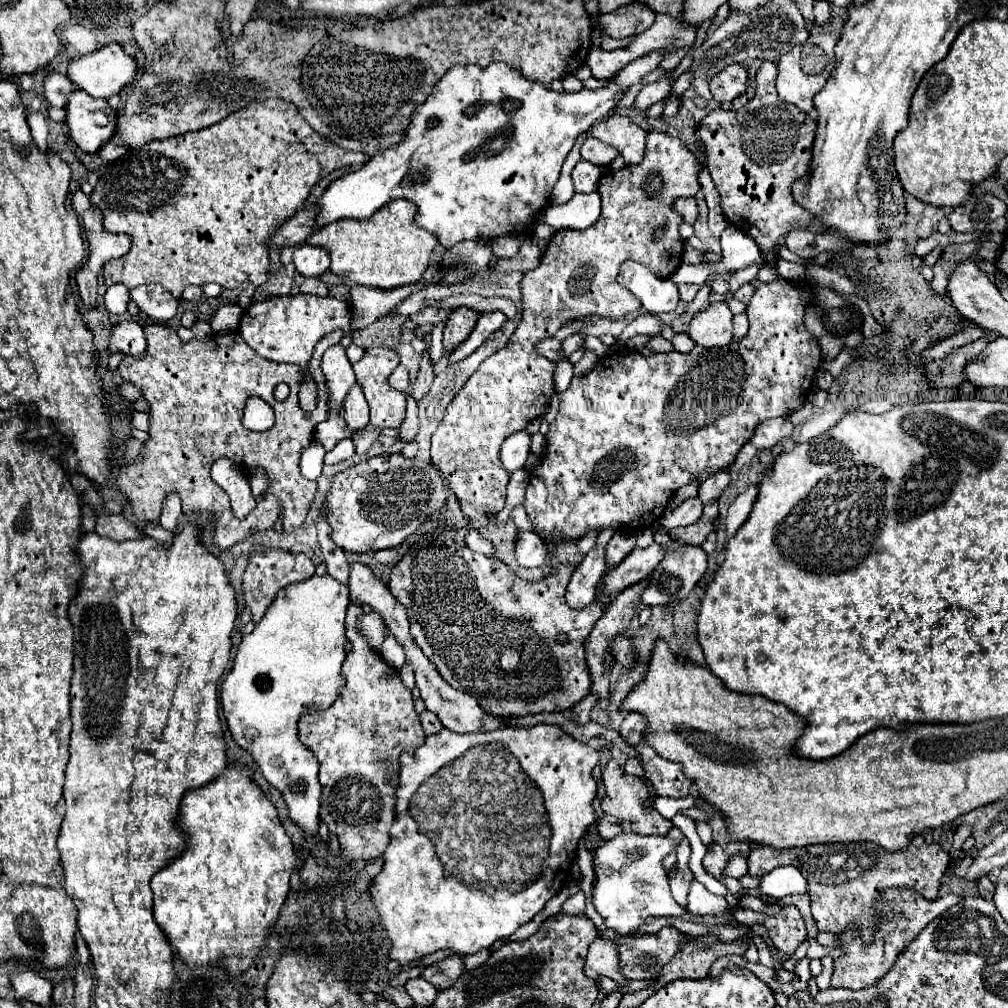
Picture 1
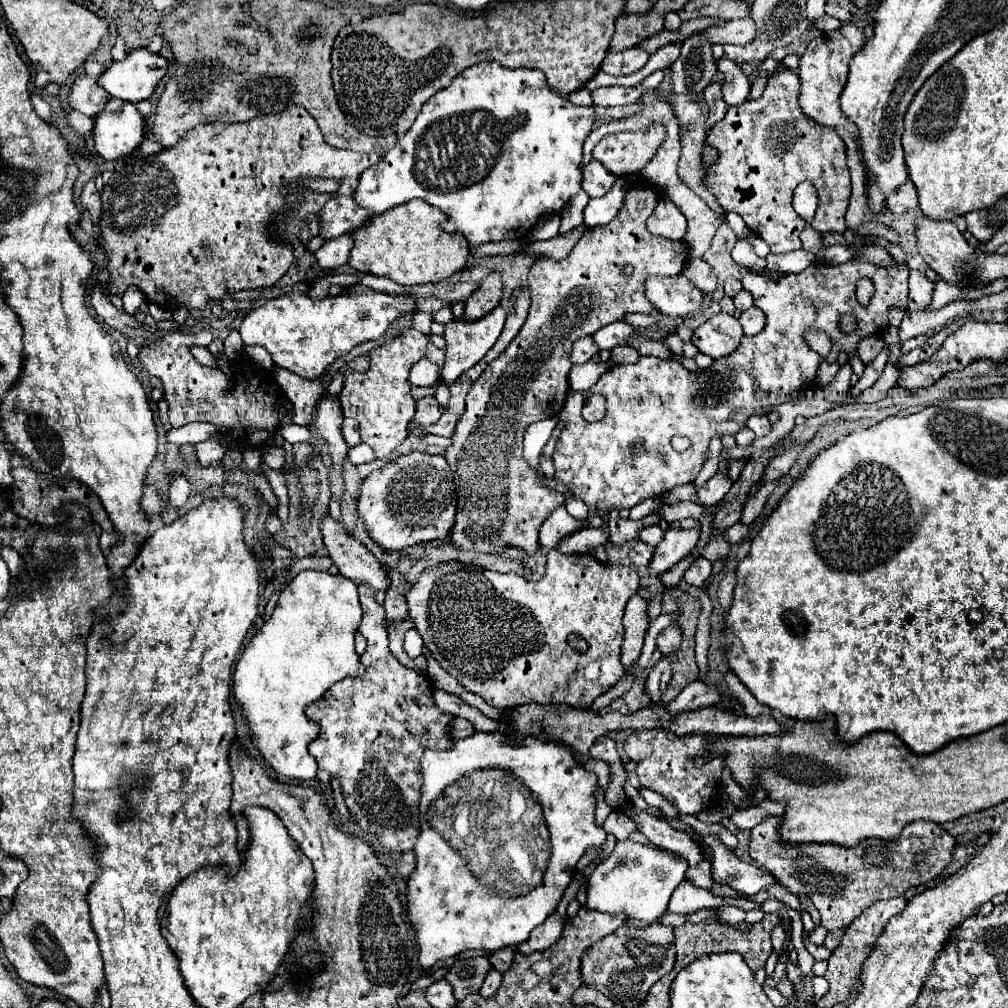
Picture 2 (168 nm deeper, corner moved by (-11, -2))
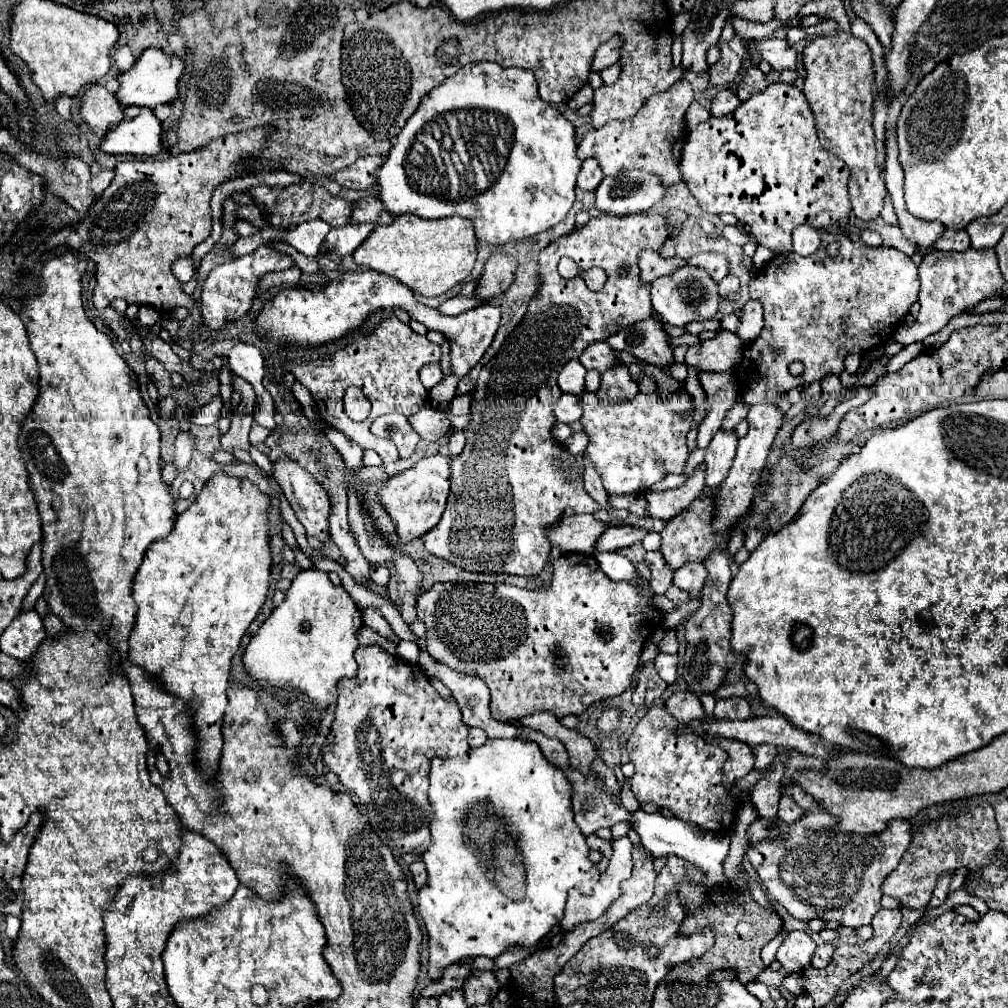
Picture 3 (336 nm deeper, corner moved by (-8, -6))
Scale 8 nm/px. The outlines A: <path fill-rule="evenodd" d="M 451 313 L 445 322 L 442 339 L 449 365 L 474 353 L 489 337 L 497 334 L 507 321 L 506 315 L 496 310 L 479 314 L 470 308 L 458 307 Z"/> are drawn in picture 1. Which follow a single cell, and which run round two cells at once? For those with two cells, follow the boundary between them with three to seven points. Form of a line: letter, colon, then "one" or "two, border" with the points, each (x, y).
A: two, border (479, 314), (468, 336), (448, 356)

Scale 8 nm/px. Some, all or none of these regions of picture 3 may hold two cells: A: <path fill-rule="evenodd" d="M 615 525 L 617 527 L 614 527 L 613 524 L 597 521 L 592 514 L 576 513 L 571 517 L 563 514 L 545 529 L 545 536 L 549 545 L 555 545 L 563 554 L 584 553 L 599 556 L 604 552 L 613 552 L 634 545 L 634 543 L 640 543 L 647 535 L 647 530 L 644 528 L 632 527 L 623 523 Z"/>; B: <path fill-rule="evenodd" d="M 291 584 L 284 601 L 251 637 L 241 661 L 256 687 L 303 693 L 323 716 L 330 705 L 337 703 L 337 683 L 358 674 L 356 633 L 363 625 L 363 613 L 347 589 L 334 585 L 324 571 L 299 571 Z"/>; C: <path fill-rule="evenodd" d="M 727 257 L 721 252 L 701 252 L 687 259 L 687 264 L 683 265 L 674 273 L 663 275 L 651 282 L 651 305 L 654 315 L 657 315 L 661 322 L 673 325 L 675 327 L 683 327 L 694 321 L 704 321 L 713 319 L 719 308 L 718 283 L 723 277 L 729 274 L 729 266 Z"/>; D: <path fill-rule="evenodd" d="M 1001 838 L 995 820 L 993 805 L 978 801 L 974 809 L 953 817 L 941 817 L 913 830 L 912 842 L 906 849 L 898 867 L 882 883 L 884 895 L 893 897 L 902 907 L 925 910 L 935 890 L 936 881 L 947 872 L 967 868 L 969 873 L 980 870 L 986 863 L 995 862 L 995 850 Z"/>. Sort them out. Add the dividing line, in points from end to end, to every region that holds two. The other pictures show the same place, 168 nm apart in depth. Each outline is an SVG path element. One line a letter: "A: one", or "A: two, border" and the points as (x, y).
A: two, border (610, 525), (596, 538), (592, 546), (593, 553)
B: one
C: two, border (687, 264), (693, 267), (700, 267), (717, 283)
D: one

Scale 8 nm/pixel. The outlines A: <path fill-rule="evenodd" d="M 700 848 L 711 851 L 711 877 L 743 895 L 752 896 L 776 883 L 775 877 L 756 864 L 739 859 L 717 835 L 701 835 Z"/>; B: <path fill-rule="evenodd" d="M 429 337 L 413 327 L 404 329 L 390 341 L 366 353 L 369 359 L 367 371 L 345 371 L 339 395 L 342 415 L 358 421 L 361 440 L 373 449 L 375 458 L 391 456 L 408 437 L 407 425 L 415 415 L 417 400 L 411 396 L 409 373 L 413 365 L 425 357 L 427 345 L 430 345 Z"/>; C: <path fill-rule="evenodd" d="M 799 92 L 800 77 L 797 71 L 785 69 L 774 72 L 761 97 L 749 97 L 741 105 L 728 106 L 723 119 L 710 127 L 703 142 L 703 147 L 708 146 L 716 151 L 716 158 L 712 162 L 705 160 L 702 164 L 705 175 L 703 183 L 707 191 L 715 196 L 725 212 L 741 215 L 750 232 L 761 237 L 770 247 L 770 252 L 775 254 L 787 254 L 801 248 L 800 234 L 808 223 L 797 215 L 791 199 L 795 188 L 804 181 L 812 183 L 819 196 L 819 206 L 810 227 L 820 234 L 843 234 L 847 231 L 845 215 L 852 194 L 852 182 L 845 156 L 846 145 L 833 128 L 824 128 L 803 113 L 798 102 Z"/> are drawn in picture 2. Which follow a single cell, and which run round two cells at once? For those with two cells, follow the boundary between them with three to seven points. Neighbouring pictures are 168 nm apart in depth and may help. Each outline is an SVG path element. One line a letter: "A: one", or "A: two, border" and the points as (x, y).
A: one
B: one
C: one

